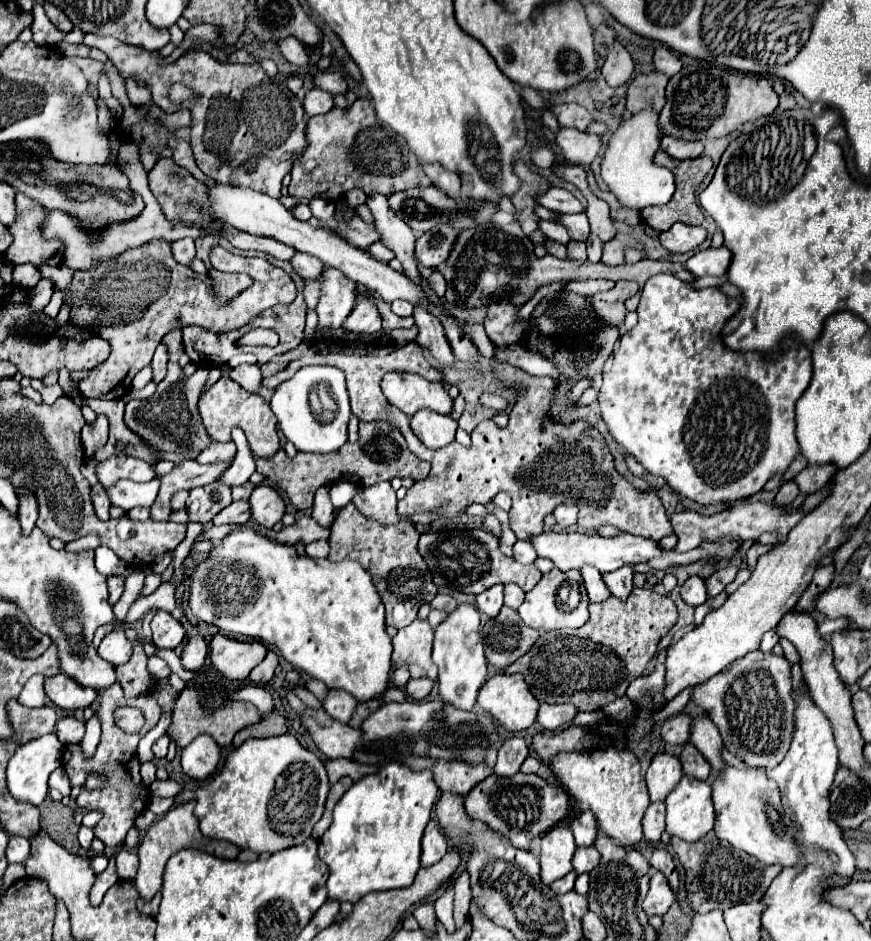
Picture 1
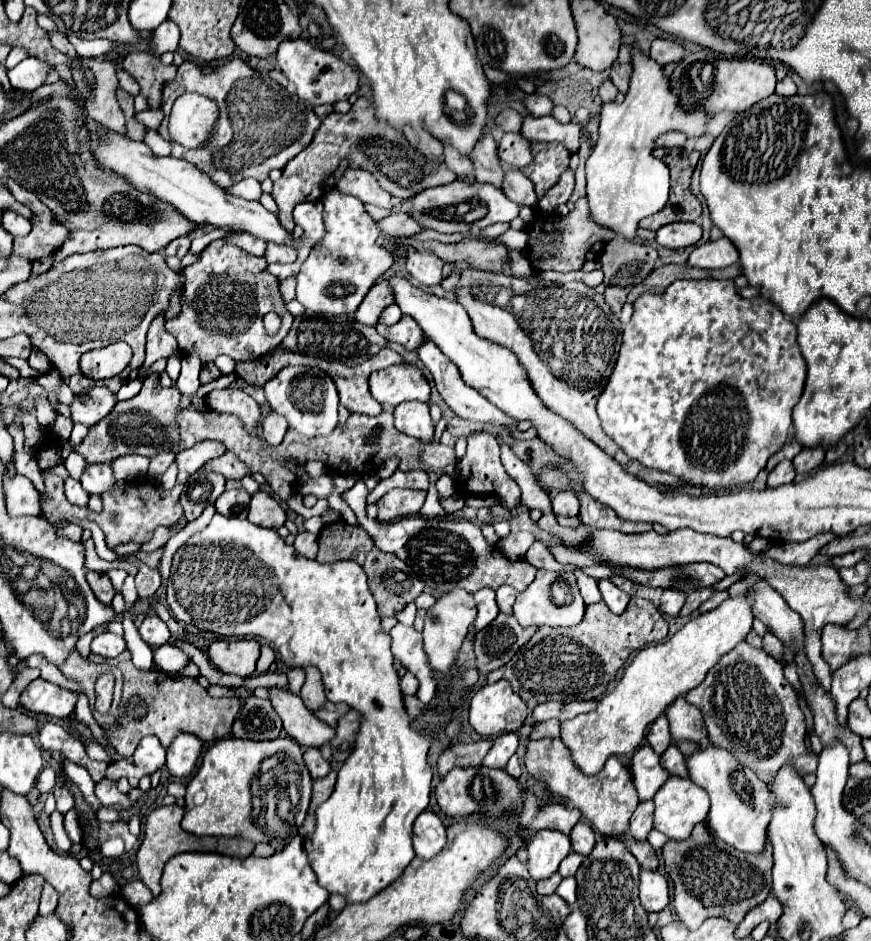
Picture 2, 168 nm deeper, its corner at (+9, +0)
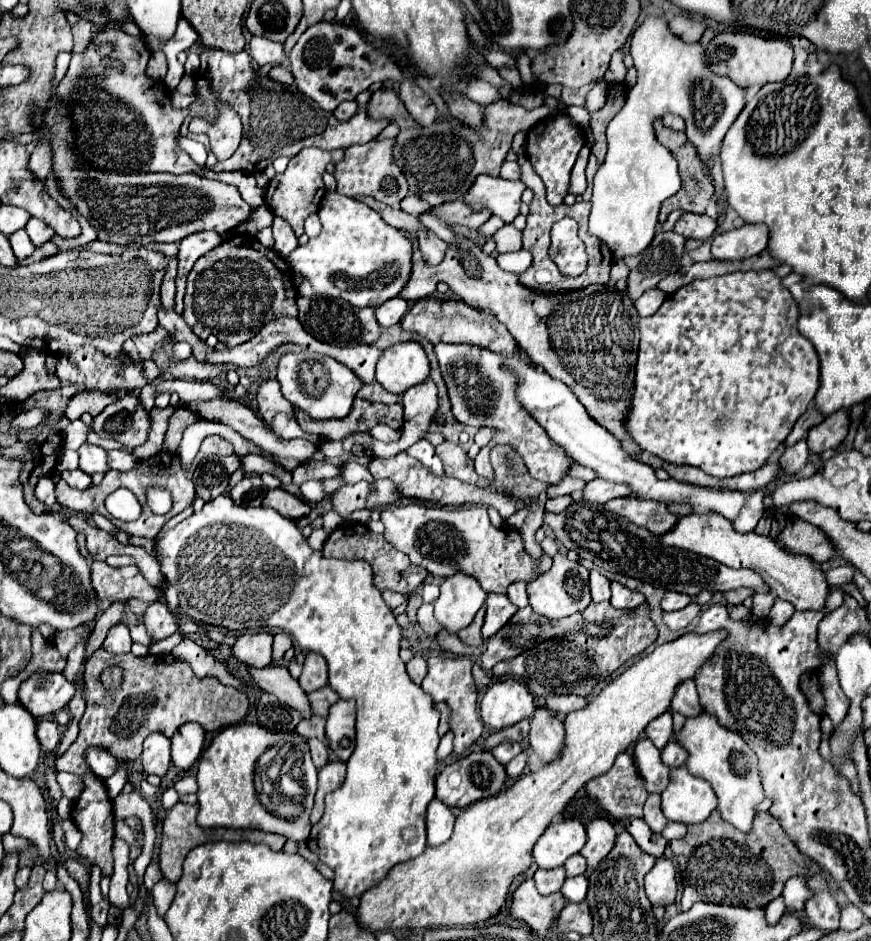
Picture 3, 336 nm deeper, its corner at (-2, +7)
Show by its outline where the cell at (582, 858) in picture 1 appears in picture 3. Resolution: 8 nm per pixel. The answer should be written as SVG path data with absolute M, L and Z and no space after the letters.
M573 854L571 858L567 858L567 862L563 864L563 868L565 868L565 876L567 876L567 878L571 878L571 876L579 876L579 874L585 872L587 862L583 860L581 854Z

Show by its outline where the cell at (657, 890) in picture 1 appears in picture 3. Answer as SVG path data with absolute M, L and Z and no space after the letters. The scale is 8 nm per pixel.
M659 858L651 872L645 876L645 894L653 906L667 906L675 902L677 880L675 866L667 858Z

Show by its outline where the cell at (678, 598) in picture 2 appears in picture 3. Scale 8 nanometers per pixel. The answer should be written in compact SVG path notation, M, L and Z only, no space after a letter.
M667 592L665 598L661 600L661 610L663 612L673 612L673 610L685 608L687 604L691 604L691 596L679 594L679 592Z

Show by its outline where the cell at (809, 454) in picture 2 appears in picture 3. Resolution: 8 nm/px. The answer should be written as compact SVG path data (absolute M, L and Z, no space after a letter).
M839 410L835 414L827 416L821 424L817 424L815 428L809 430L809 436L807 436L809 450L815 454L821 454L829 448L837 448L847 436L849 422L851 422L849 410Z

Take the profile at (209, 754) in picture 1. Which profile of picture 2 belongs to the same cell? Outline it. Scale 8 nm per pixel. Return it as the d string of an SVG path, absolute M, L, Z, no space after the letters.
M184 733L178 735L172 745L166 749L166 767L174 777L188 777L198 763L202 753L202 741L196 735Z

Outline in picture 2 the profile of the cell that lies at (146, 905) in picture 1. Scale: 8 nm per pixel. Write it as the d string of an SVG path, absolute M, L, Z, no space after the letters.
M130 881L130 883L126 883L124 887L122 887L122 893L124 893L124 897L132 903L132 905L148 905L154 897L152 897L152 893L150 893L150 889L148 887L144 887L144 883L142 881Z

